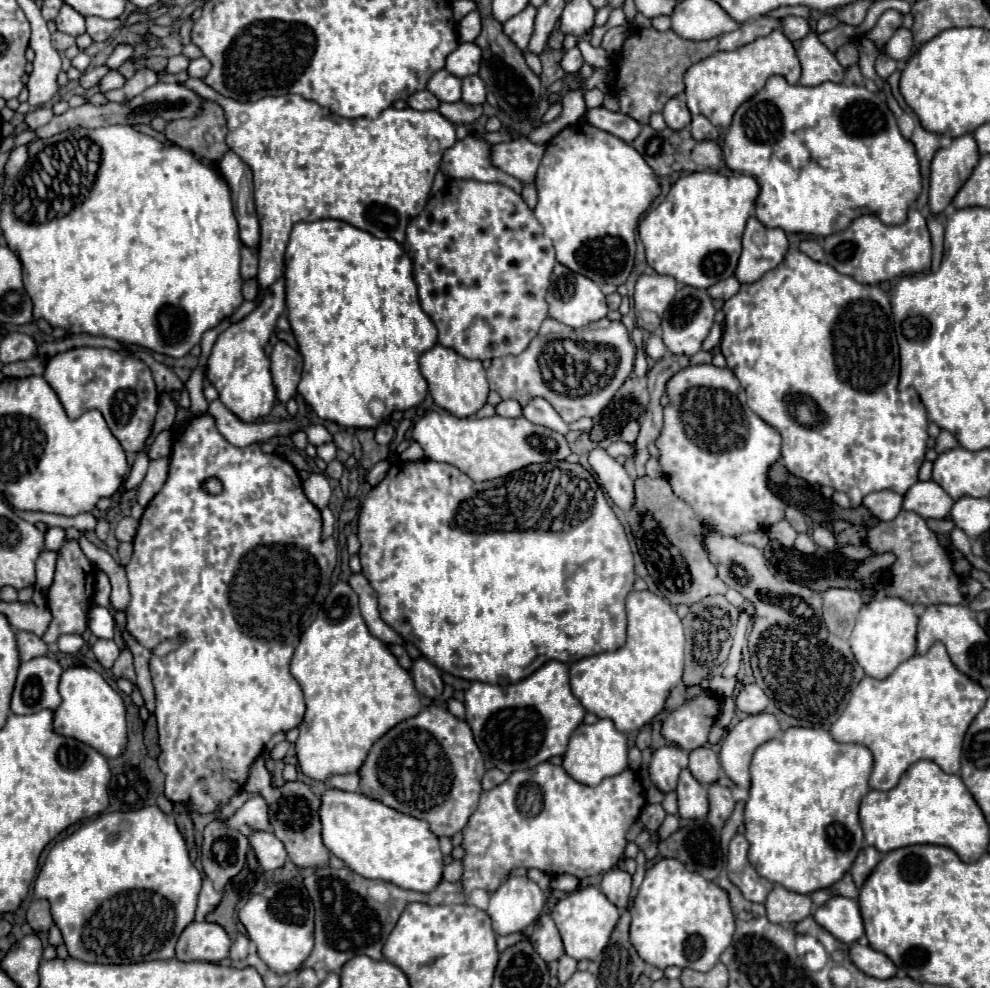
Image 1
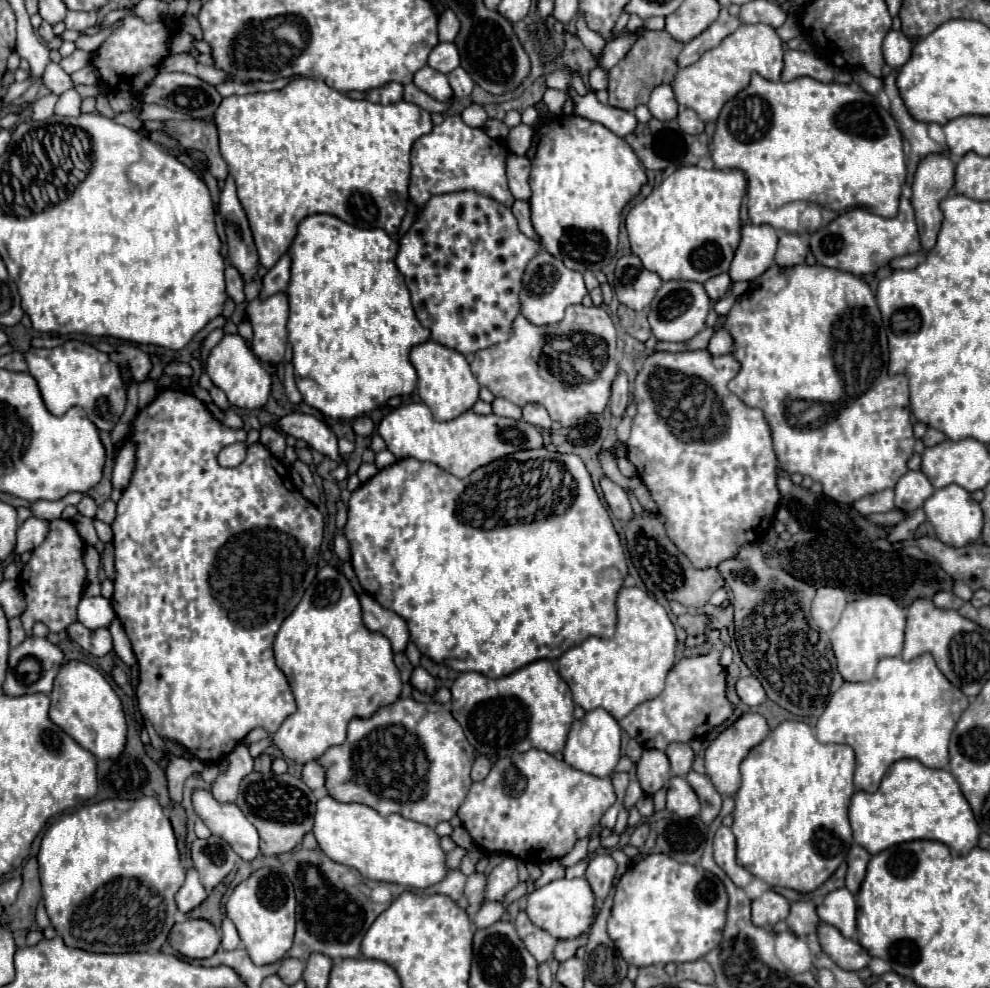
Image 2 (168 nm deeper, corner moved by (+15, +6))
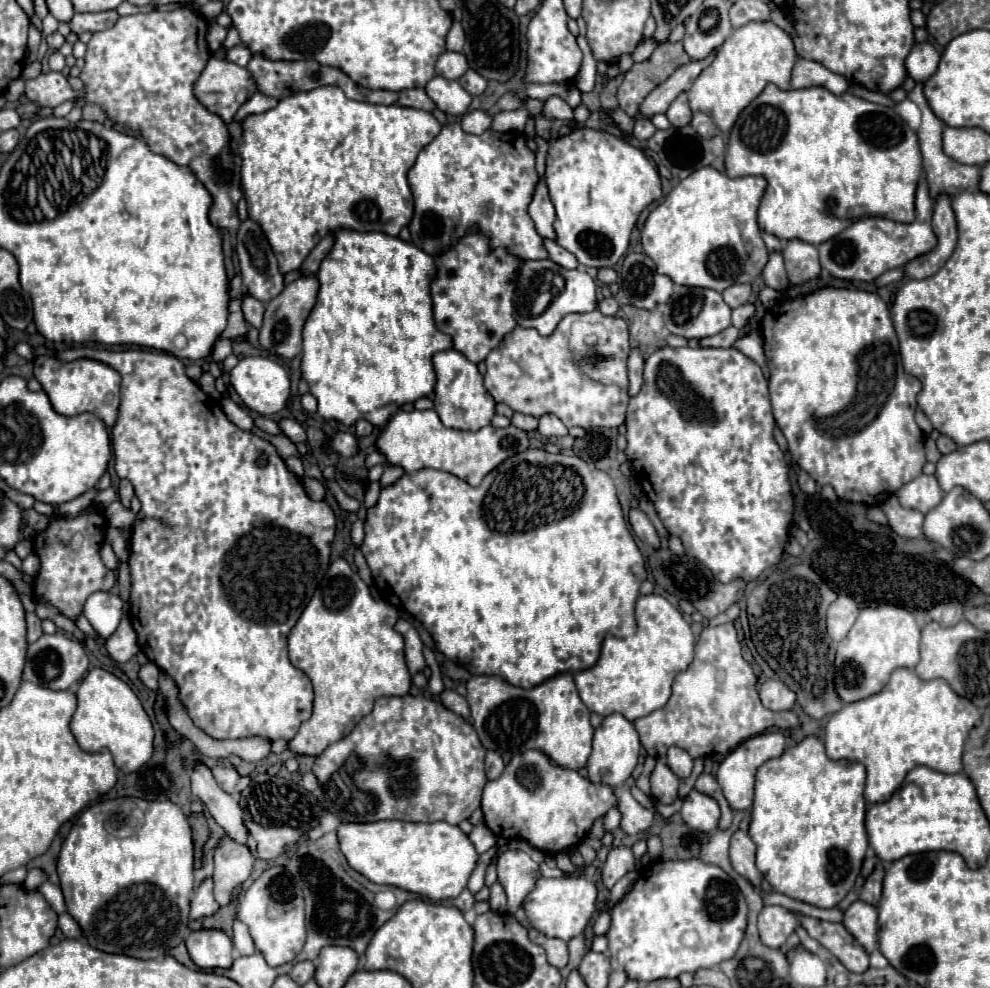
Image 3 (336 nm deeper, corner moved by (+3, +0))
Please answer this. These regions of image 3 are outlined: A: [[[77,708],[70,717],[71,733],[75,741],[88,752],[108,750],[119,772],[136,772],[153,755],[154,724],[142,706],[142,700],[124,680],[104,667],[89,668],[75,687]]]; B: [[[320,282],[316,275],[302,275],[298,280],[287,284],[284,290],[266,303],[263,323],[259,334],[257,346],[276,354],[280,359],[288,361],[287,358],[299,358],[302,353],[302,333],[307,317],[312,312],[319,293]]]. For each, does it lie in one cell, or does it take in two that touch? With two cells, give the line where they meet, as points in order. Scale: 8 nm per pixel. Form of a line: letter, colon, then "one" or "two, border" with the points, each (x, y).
A: one
B: one

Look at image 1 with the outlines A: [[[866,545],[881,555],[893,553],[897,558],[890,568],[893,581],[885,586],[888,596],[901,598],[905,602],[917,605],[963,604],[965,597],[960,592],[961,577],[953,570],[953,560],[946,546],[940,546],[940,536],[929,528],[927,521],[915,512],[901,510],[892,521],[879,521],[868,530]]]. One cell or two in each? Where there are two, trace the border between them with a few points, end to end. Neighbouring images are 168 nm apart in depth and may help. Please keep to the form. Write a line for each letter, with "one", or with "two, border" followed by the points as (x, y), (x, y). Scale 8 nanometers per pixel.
A: one

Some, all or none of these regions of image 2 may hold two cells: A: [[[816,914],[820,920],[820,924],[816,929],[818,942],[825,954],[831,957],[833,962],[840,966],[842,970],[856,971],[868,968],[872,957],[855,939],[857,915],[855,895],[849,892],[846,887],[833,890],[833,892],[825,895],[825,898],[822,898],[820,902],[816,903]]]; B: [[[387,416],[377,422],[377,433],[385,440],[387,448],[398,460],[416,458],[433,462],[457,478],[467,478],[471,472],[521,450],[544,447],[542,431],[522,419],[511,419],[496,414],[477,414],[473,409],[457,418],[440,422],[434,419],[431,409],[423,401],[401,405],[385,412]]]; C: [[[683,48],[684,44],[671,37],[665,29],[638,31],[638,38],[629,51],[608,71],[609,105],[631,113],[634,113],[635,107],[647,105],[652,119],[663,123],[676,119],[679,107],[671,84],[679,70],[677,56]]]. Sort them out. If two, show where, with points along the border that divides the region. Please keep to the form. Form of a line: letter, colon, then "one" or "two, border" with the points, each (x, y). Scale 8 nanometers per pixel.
A: two, border (820, 923), (834, 925), (847, 937), (854, 938)
B: one
C: two, border (670, 85), (668, 83), (657, 85), (650, 92), (647, 104)

